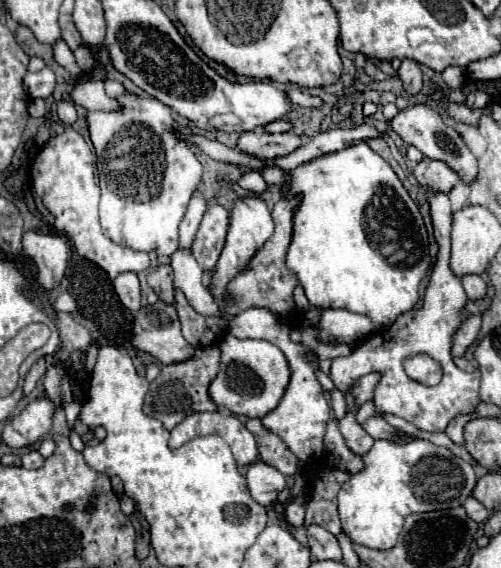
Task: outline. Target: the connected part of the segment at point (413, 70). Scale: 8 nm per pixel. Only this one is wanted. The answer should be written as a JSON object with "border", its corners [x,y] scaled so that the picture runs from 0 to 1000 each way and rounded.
{"border":[[[804,104],[800,118],[796,118],[796,136],[804,143],[804,157],[816,167],[832,167],[844,153],[844,129],[836,121],[836,111],[828,111],[824,104]]]}

